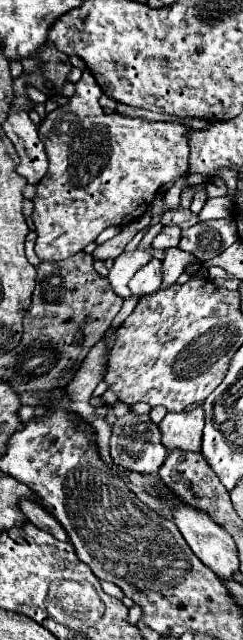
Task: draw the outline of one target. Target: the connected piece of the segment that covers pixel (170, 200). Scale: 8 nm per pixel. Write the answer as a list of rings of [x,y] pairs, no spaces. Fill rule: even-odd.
[[[187,171],[184,175],[182,175],[181,179],[176,181],[168,191],[166,191],[166,195],[164,195],[164,201],[166,201],[166,205],[170,207],[170,209],[174,209],[174,207],[178,207],[180,205],[180,193],[184,187],[186,187],[185,177],[189,175],[189,171]]]

